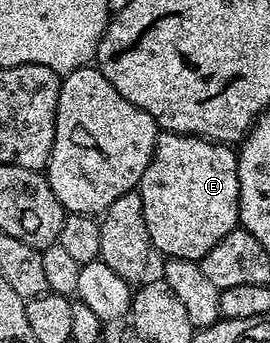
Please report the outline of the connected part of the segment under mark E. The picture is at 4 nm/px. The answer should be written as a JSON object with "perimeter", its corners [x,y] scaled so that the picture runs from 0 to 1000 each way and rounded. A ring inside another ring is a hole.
{"perimeter":[[[604,382],[526,510],[519,557],[567,732],[604,735],[604,749],[744,761],[830,682],[885,662],[881,449],[856,423]]]}

